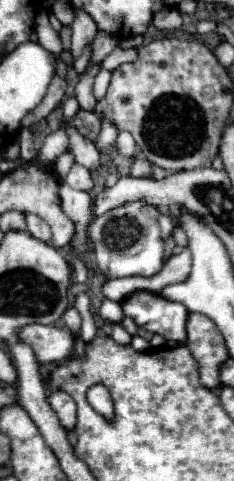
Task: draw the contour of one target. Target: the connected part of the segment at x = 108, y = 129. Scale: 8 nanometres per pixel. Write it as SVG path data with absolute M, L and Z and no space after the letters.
M101 120L101 134L99 134L99 138L95 140L95 144L97 144L97 148L99 150L105 150L105 148L109 148L109 146L113 146L113 142L115 142L115 138L117 138L117 128L111 124L111 122L107 122L107 120Z

